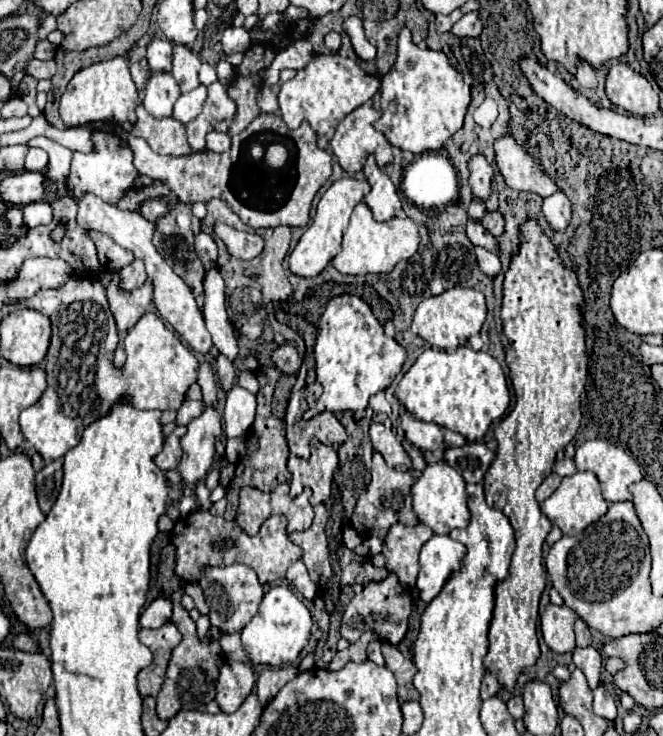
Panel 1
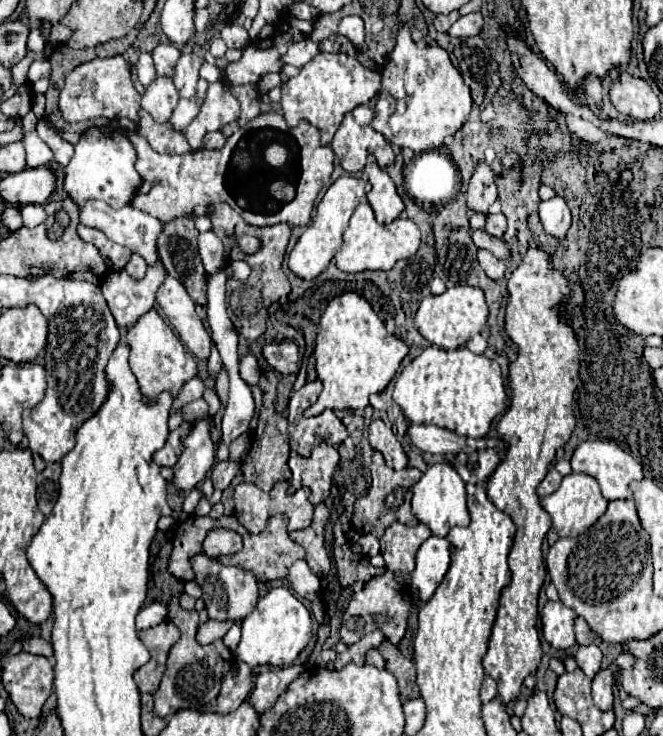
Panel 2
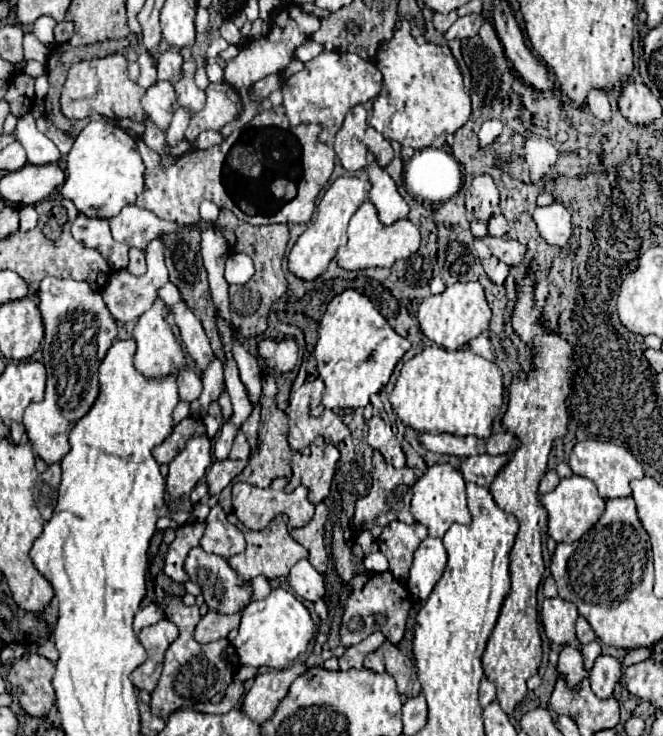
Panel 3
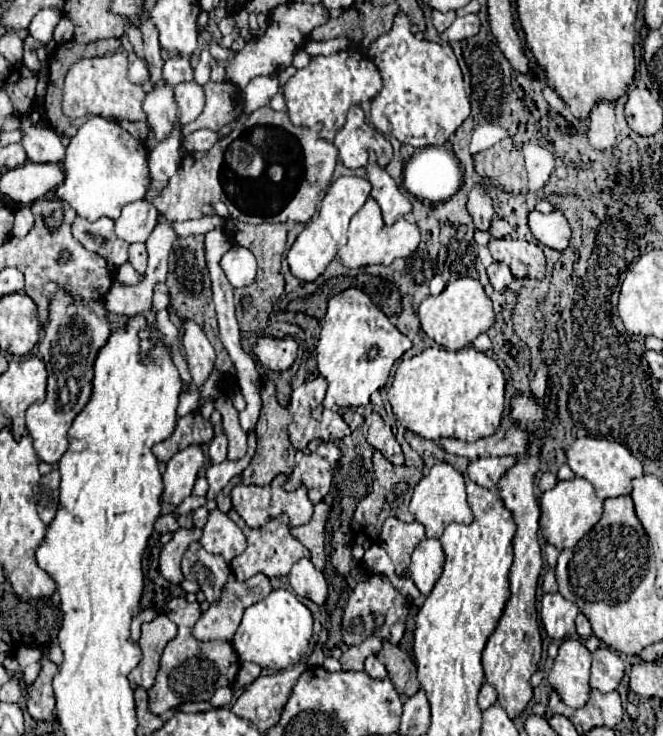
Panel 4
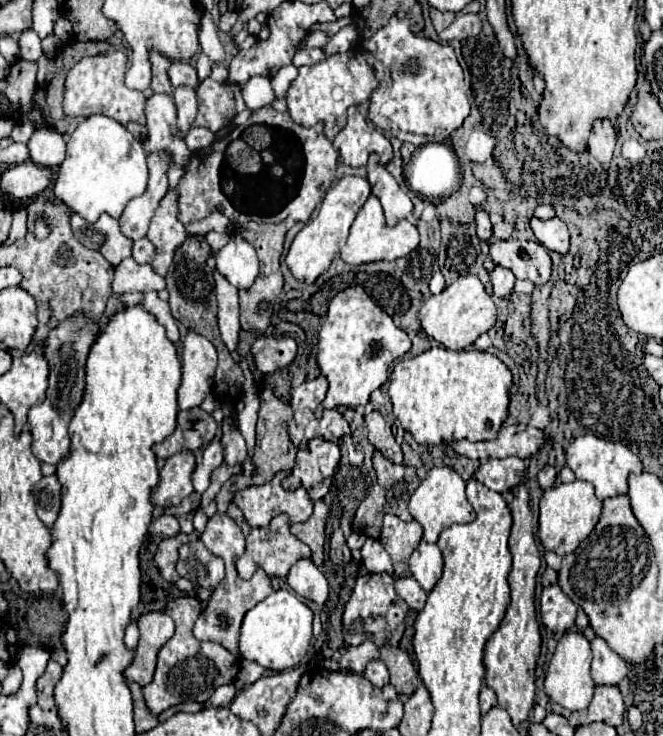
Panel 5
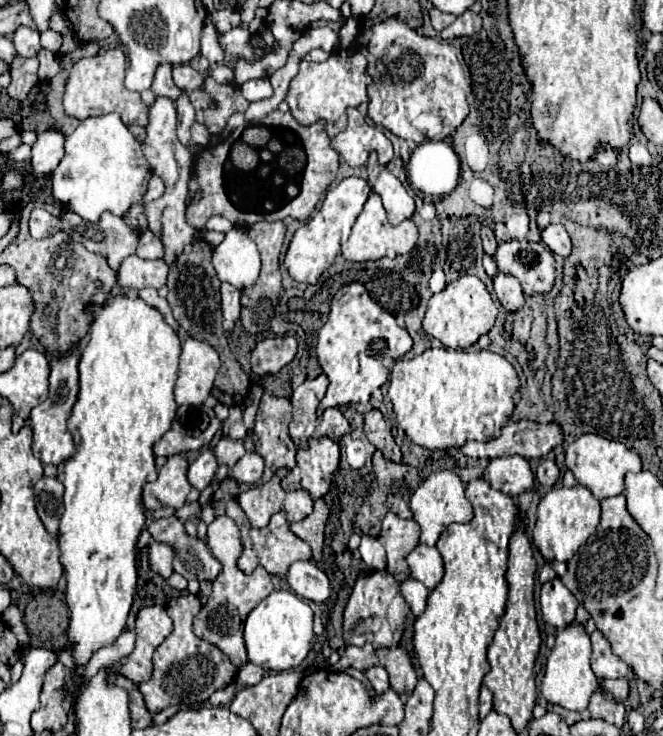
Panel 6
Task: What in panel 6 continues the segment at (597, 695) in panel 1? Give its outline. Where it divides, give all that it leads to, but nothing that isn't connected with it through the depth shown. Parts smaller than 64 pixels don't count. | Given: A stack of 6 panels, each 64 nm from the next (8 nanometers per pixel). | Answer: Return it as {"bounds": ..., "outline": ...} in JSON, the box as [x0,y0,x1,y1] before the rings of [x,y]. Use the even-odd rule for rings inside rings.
{"bounds":[590,630,630,680],"outline":[[[598,630],[590,638],[592,638],[592,672],[598,676],[598,680],[624,678],[630,674],[628,664],[624,664],[624,660],[620,660],[616,654],[612,654],[608,640]]]}

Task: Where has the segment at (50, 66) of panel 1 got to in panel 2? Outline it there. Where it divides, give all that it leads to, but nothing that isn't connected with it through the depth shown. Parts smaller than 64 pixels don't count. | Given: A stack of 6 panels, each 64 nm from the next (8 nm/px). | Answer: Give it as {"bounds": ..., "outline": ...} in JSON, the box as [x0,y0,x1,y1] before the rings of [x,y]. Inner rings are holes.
{"bounds":[28,60,52,84],"outline":[[[34,60],[30,64],[30,70],[28,70],[28,80],[34,84],[40,78],[50,78],[50,72],[52,72],[52,66],[48,60],[42,60],[42,62]]]}

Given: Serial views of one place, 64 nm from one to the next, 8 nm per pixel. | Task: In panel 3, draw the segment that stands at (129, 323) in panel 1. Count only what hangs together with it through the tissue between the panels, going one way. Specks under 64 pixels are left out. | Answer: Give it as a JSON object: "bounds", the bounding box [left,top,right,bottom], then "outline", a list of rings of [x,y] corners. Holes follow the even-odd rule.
{"bounds":[102,238,168,322],"outline":[[[156,238],[154,242],[148,244],[146,248],[146,260],[148,260],[148,272],[144,276],[135,277],[127,269],[112,272],[108,278],[108,284],[102,288],[102,296],[104,302],[110,310],[110,314],[118,320],[118,322],[132,322],[138,320],[146,310],[150,310],[150,306],[154,304],[158,290],[168,282],[168,270],[164,266],[164,254],[162,254],[162,242],[160,238]]]}

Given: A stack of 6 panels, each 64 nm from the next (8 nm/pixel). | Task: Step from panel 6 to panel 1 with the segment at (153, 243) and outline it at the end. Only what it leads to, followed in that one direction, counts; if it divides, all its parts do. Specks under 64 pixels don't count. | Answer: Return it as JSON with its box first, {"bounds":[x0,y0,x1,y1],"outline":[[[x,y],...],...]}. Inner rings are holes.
{"bounds":[116,258,146,292],"outline":[[[136,258],[132,264],[120,268],[116,274],[118,274],[118,278],[120,278],[120,280],[118,280],[118,288],[120,288],[122,292],[130,292],[130,290],[136,290],[136,288],[140,288],[140,286],[146,284],[144,262],[138,260],[138,258]]]}

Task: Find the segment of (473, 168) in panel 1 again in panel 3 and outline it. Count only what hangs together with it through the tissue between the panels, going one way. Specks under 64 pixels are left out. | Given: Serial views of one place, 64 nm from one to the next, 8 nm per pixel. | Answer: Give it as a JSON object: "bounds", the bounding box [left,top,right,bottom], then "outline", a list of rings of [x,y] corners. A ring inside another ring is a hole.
{"bounds":[466,174,498,222],"outline":[[[490,174],[474,176],[468,192],[466,192],[466,210],[480,218],[482,222],[488,222],[492,216],[492,208],[498,204],[498,188]]]}

